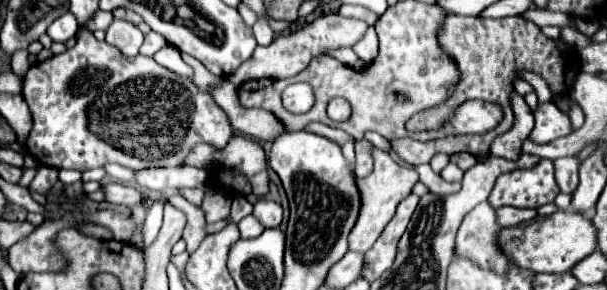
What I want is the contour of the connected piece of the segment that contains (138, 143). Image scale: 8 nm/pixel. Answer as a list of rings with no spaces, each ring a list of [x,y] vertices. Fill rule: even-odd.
[[[80,29],[76,39],[76,45],[66,53],[52,55],[42,63],[32,65],[22,83],[22,95],[34,121],[26,139],[26,149],[40,165],[76,171],[88,171],[106,163],[118,163],[134,171],[150,167],[182,167],[194,145],[208,143],[222,149],[222,145],[230,141],[234,129],[226,113],[214,103],[208,91],[198,89],[190,79],[168,71],[152,57],[124,57],[116,47],[98,41],[86,29]]]

